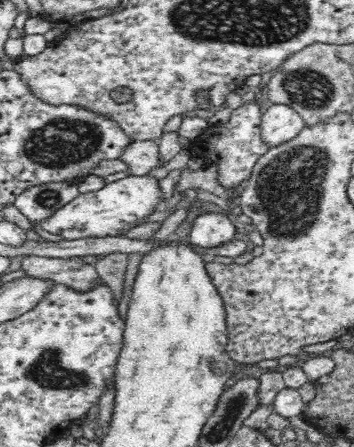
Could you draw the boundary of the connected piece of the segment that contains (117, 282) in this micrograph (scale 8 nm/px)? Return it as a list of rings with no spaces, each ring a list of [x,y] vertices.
[[[112,253],[108,256],[104,256],[93,265],[98,276],[100,276],[100,279],[106,282],[112,289],[115,296],[115,303],[117,304],[123,295],[123,288],[125,287],[124,279],[128,261],[129,255],[124,253]]]

